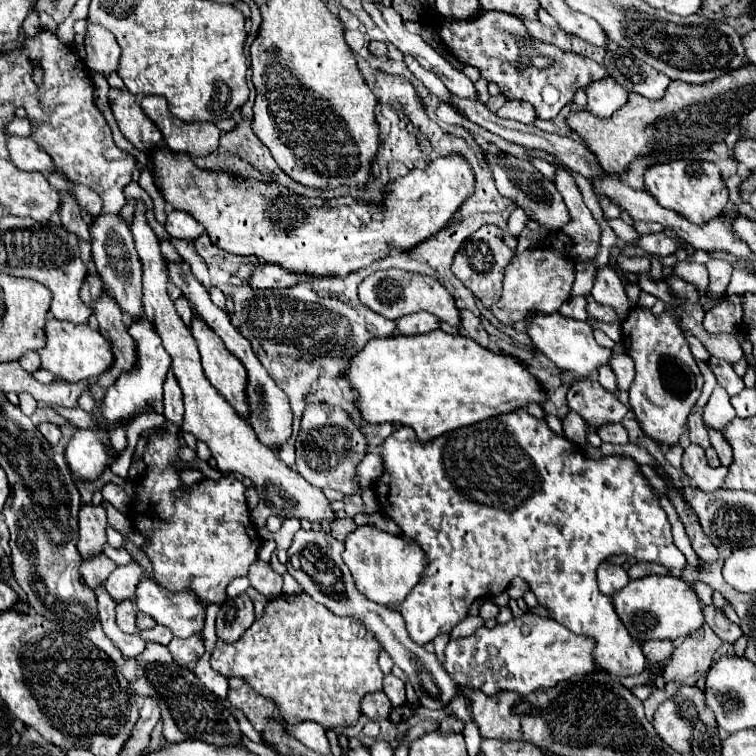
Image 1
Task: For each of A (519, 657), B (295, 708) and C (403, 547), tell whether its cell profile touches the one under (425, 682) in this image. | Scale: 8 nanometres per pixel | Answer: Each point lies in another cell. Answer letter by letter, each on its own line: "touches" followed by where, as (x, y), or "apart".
A: touches (450, 677)
B: touches (344, 617)
C: touches (357, 586)

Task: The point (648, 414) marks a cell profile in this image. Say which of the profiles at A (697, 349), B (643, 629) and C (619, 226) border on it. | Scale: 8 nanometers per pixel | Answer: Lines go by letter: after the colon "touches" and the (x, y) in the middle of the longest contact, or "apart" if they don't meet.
A: touches (688, 346)
B: apart
C: apart

